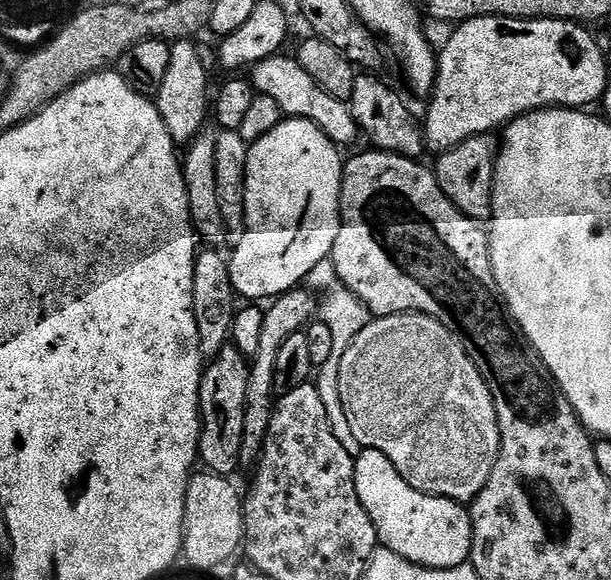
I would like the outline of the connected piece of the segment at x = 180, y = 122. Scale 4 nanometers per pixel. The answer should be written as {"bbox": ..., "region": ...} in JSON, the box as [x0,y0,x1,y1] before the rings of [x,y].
{"bbox":[155,40,211,147],"region":[[[196,40],[175,41],[171,44],[171,64],[167,67],[167,75],[163,79],[163,87],[159,87],[155,104],[167,131],[171,135],[173,144],[178,147],[188,146],[189,142],[197,138],[197,134],[206,128],[211,117],[211,89],[209,93],[209,73],[205,70],[205,61],[197,50]]]}

